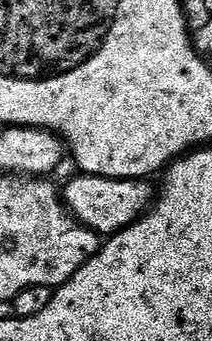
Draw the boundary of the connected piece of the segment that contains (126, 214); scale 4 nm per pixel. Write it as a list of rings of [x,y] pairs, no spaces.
[[[94,174],[77,176],[64,186],[64,201],[67,210],[99,236],[113,236],[128,229],[150,209],[156,198],[156,190],[146,180],[132,178],[98,178]]]

